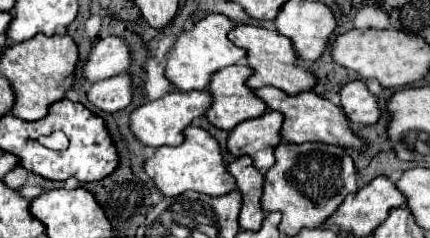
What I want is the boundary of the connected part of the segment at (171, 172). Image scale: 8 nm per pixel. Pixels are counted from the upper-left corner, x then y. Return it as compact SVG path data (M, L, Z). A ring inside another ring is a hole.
M194 121L182 133L184 133L182 145L158 147L156 153L144 161L144 171L154 181L156 189L164 197L176 197L186 191L196 191L196 193L210 195L210 197L230 193L234 189L234 179L230 177L230 173L226 173L218 141L210 133L194 125Z

